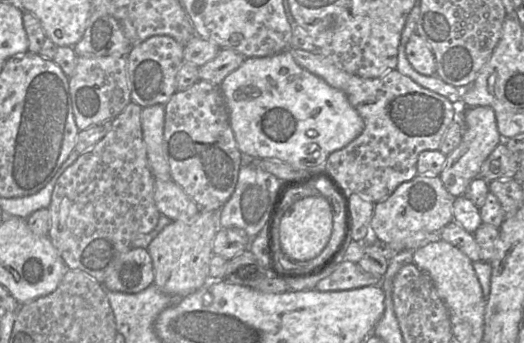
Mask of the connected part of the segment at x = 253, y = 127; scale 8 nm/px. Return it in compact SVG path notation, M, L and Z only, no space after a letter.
M283 51L267 57L245 58L243 63L231 72L219 85L224 96L228 112L230 125L234 133L238 148L245 157L250 158L270 158L280 159L288 164L302 170L324 169L328 156L353 141L364 129L364 121L356 109L350 104L346 94L327 84L322 78L312 74L301 67L288 51Z

